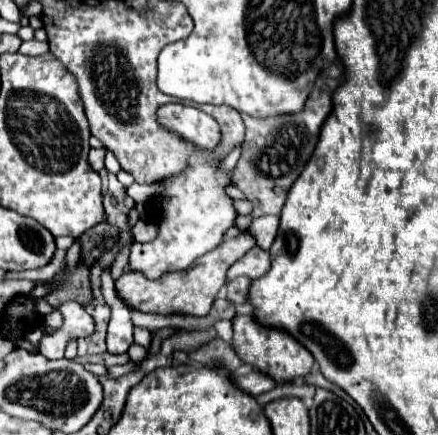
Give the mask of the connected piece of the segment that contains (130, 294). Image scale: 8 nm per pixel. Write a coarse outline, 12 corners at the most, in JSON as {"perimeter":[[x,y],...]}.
{"perimeter":[[225,240],[187,270],[149,282],[125,270],[117,296],[133,310],[205,316],[227,270],[255,246]]}

